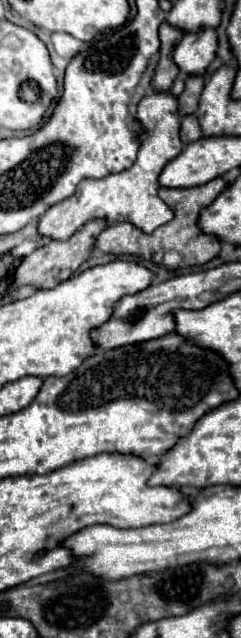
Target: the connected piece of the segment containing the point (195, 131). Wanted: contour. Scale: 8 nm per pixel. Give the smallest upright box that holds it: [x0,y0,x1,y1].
[179,115,201,145]

